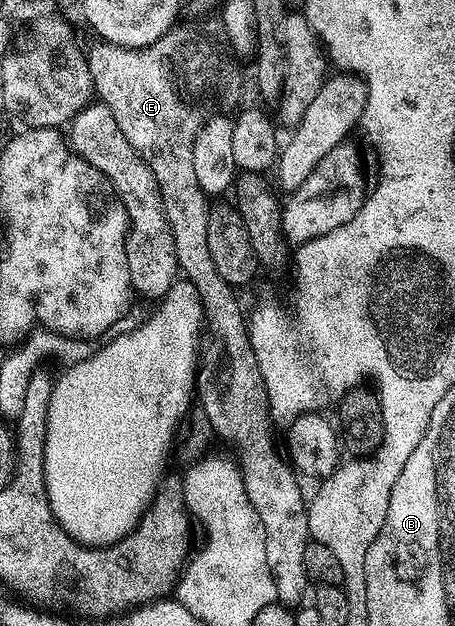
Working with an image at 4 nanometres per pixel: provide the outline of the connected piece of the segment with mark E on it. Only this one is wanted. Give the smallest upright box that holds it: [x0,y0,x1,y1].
[85,19,312,605]

